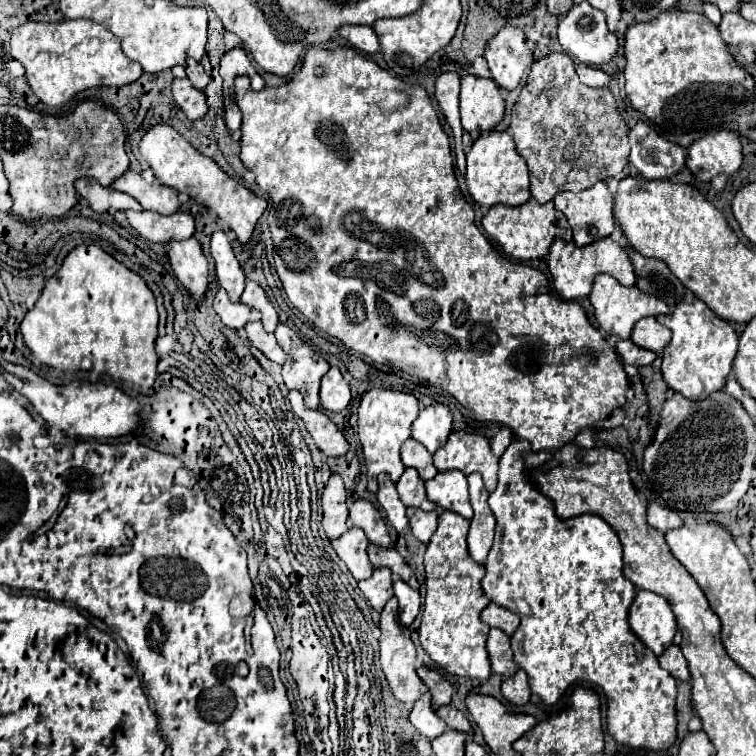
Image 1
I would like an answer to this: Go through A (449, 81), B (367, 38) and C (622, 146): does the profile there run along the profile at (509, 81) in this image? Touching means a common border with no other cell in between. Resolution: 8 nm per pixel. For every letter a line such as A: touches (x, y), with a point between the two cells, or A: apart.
A: apart
B: apart
C: touches (530, 67)

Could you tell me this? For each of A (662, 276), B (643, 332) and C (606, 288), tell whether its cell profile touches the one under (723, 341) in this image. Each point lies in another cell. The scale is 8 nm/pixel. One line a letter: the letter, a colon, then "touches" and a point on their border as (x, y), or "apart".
A: touches (679, 300)
B: touches (668, 328)
C: touches (664, 314)

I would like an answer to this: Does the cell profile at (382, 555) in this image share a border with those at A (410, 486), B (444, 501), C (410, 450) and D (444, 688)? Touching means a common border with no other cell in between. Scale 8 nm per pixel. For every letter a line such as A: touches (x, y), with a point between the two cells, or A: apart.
A: apart
B: apart
C: apart
D: apart

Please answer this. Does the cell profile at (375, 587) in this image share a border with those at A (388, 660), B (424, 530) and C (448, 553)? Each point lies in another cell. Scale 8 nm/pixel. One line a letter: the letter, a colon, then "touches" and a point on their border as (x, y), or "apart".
A: touches (386, 603)
B: apart
C: apart

